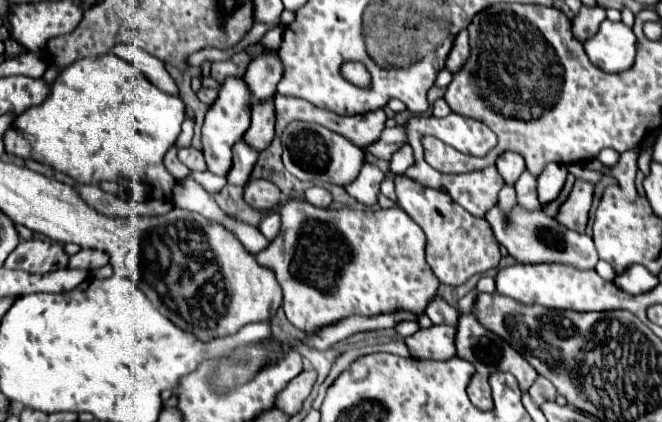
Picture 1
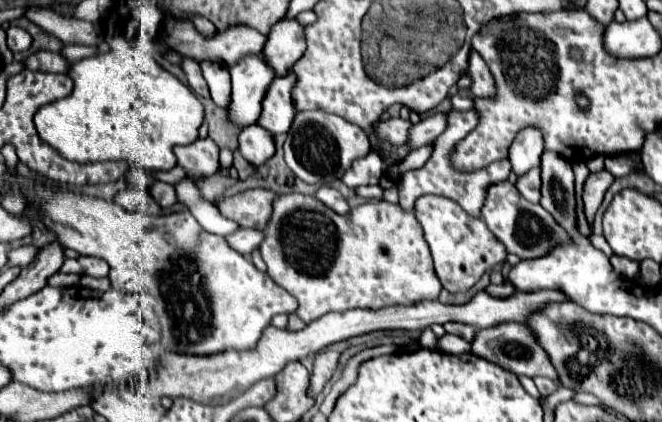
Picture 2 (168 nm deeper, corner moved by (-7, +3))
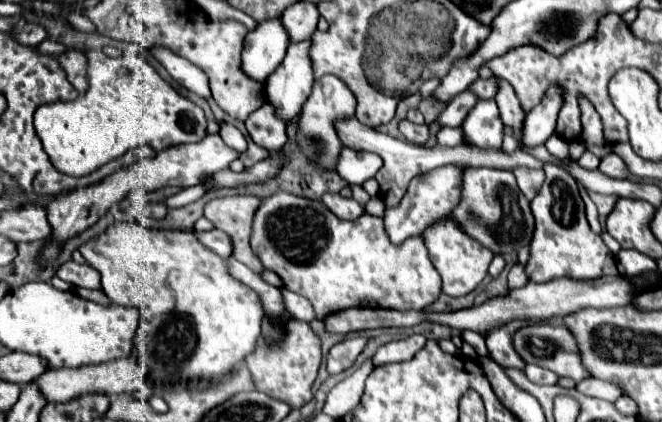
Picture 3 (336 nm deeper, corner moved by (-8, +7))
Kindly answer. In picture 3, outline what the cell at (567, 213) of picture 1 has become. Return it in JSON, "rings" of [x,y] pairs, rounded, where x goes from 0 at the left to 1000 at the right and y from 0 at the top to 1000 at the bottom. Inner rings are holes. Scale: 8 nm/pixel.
{"rings":[[[920,363],[917,372],[908,377],[905,405],[908,405],[911,415],[923,419],[923,424],[944,424],[944,419],[950,419],[950,405],[947,405],[944,386],[941,386],[941,382],[935,377],[935,367],[929,367],[929,363]]]}

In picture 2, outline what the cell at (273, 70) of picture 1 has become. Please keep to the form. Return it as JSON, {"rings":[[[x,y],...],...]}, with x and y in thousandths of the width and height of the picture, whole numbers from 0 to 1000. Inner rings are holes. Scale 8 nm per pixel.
{"rings":[[[426,45],[405,78],[396,126],[405,130],[402,140],[414,159],[417,178],[432,178],[459,126],[459,111],[459,59],[450,55],[450,45]]]}

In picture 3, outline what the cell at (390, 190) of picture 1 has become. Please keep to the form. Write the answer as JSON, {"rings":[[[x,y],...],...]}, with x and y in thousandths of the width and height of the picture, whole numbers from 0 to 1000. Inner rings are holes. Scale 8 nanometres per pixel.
{"rings":[[[573,464],[560,469],[551,486],[551,500],[569,514],[579,514],[582,495],[580,479]]]}

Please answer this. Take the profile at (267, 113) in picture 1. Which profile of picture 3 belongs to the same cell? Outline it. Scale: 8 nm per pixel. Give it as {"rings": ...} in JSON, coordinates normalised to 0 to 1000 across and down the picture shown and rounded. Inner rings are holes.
{"rings":[[[470,97],[437,107],[424,159],[400,192],[403,244],[412,249],[415,268],[431,291],[455,273],[455,258],[470,225],[473,164],[467,149],[467,102]]]}

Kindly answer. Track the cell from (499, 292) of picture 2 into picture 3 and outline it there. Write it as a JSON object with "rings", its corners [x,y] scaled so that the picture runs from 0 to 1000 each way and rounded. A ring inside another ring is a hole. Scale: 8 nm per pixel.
{"rings":[[[781,623],[781,628],[769,642],[769,685],[793,680],[793,671],[796,671],[796,656],[793,656],[790,628],[787,628],[787,623]]]}

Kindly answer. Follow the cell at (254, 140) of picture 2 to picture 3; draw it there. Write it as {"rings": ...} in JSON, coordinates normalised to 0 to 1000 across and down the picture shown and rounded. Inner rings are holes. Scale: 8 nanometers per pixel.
{"rings":[[[400,244],[397,254],[391,254],[388,263],[382,263],[373,287],[370,287],[373,315],[376,325],[397,353],[403,353],[406,363],[415,363],[427,348],[427,339],[434,334],[431,320],[431,291],[415,273],[412,254],[406,254],[406,244]]]}

